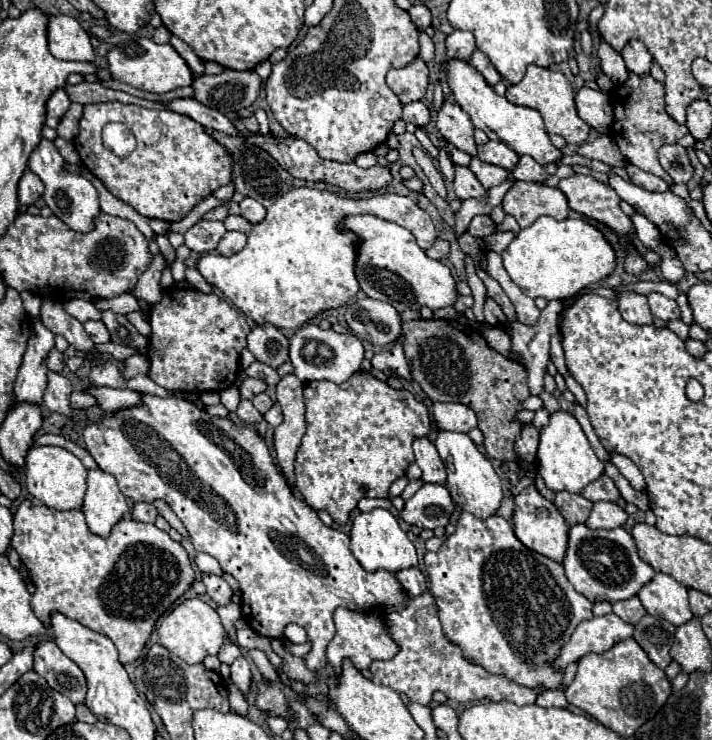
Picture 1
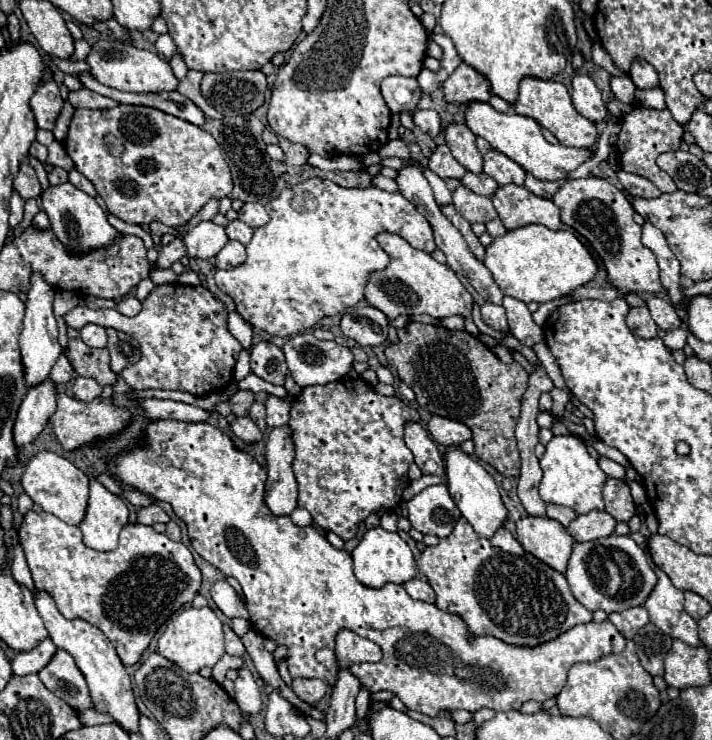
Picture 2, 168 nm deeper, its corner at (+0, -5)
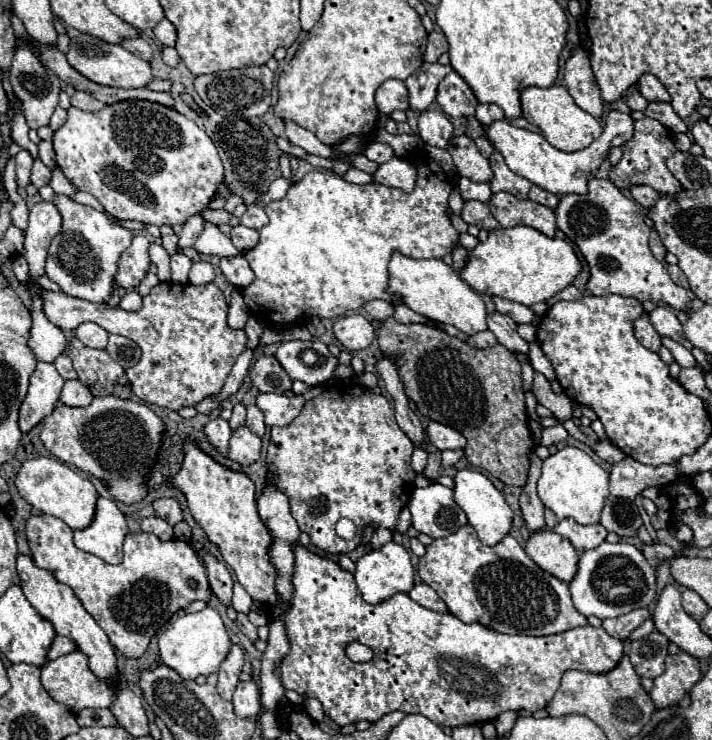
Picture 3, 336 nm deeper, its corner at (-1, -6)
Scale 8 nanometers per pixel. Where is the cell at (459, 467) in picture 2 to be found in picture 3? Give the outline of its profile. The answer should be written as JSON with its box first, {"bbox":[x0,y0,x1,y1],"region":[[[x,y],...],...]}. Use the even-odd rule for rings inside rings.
{"bbox":[453,469,513,545],"region":[[[473,469],[457,471],[453,493],[455,493],[455,503],[465,511],[469,525],[473,525],[481,543],[497,545],[509,533],[513,511],[505,503],[505,497],[501,495],[501,491],[481,471],[473,471]]]}

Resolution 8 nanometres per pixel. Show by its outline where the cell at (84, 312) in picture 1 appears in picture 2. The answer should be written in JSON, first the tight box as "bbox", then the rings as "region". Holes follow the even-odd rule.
{"bbox":[64,284,242,396],"region":[[[164,284],[142,300],[142,310],[126,318],[118,310],[90,310],[86,306],[72,308],[64,322],[68,328],[80,330],[94,322],[102,328],[114,328],[134,336],[140,342],[142,358],[126,366],[120,376],[132,390],[182,390],[196,396],[222,392],[232,382],[232,370],[242,350],[240,342],[226,328],[226,306],[204,286]]]}

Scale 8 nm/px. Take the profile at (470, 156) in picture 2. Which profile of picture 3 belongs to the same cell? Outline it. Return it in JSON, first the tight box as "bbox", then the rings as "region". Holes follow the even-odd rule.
{"bbox":[447,135,493,183],"region":[[[467,135],[453,137],[449,141],[447,151],[451,153],[455,169],[461,177],[467,177],[471,181],[481,181],[481,183],[485,183],[493,177],[489,161],[479,153],[479,149],[475,147],[471,137],[467,137]]]}

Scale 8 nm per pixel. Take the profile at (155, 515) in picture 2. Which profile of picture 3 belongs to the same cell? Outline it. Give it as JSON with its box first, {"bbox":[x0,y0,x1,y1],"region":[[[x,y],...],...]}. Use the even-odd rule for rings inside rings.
{"bbox":[153,499,183,525],"region":[[[157,499],[153,501],[153,509],[155,509],[155,515],[165,519],[169,525],[175,525],[183,519],[183,513],[181,513],[181,507],[175,499]]]}

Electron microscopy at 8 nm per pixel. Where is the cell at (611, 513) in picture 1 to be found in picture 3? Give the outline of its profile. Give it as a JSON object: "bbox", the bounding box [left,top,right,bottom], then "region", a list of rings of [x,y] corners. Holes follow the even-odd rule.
{"bbox":[553,519,607,551],"region":[[[575,519],[559,521],[553,527],[553,531],[563,535],[563,537],[567,537],[577,551],[587,551],[587,549],[599,547],[605,541],[605,537],[607,537],[607,531],[605,531],[605,527],[601,527],[601,523],[581,525]]]}

